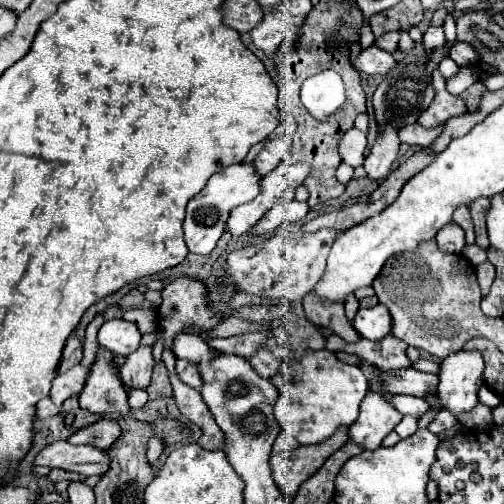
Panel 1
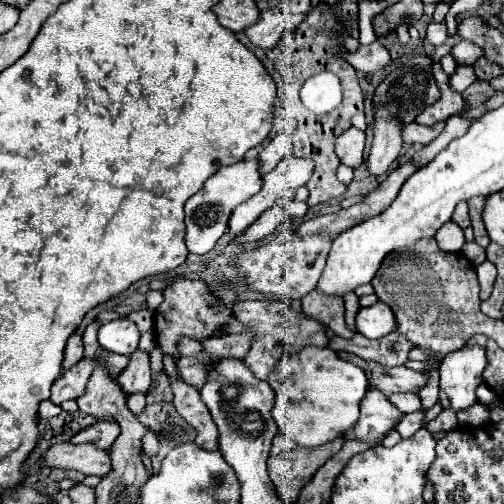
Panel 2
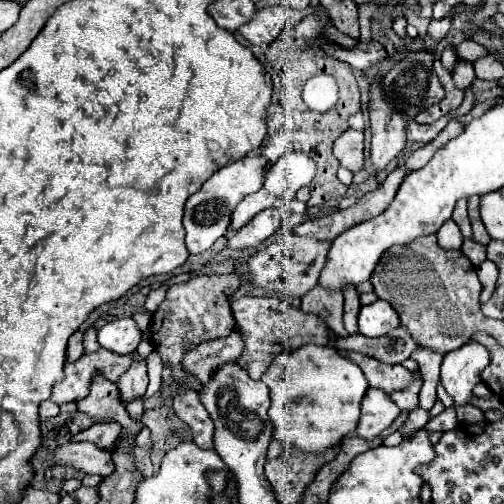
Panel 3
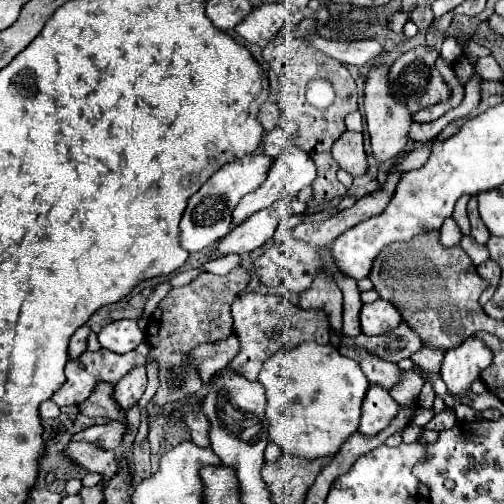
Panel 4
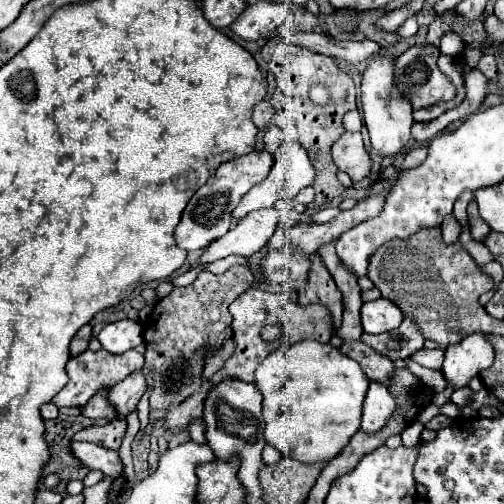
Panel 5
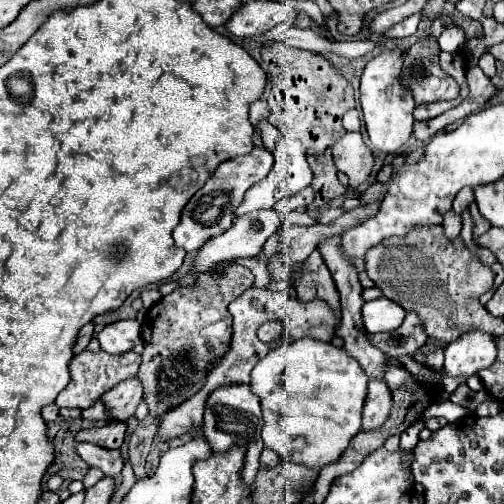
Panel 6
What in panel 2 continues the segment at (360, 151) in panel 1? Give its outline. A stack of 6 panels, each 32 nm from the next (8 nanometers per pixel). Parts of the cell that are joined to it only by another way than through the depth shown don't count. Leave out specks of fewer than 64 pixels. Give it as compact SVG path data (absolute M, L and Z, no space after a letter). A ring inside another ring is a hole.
M350 128L336 140L336 156L340 162L352 170L360 168L364 162L364 132Z

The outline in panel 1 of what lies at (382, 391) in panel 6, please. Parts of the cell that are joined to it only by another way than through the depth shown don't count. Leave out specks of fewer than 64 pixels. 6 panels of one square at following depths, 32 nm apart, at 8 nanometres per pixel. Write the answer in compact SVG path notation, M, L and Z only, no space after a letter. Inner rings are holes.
M370 390L360 404L360 416L352 424L350 436L356 444L366 446L366 450L374 450L400 420L402 414L388 400L384 400L380 392Z

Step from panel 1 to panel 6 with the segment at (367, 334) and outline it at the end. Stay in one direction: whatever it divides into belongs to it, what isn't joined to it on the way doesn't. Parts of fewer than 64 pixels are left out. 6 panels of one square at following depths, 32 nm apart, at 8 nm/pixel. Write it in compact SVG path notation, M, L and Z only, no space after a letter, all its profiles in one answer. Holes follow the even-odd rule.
M378 298L378 300L364 304L362 316L364 316L366 332L376 334L376 332L396 330L404 322L406 312L396 302L388 300L388 298Z

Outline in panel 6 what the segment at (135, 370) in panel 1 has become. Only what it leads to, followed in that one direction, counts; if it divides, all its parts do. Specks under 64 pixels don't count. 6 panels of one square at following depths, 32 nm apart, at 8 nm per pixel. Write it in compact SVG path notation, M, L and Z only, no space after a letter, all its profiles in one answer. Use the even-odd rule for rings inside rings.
M136 376L124 380L122 384L116 384L112 390L104 392L102 404L106 406L108 418L118 420L118 422L128 422L128 418L134 416L140 400L142 400L140 394L142 394L142 386Z

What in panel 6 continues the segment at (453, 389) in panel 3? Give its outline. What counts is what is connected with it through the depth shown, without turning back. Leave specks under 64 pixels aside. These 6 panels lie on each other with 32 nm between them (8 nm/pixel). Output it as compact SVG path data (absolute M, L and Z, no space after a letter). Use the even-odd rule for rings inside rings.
M472 330L472 332L464 332L464 336L460 336L460 340L454 340L452 344L448 344L444 348L444 372L450 374L450 376L474 376L478 370L482 368L488 368L492 366L492 362L496 360L496 336L492 334L486 334L486 332L478 332L478 330Z

